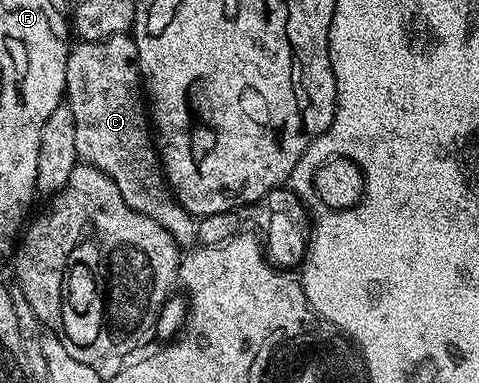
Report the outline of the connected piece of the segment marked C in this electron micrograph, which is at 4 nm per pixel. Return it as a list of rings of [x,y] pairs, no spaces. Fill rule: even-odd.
[[[132,34],[112,35],[103,41],[78,42],[67,57],[65,99],[75,117],[75,149],[82,164],[102,171],[115,181],[123,201],[139,213],[159,221],[163,229],[171,233],[177,246],[189,249],[197,243],[198,220],[177,202],[159,162],[159,152],[151,134],[151,119],[147,114],[147,103],[143,98],[141,72],[137,70],[137,50]]]

